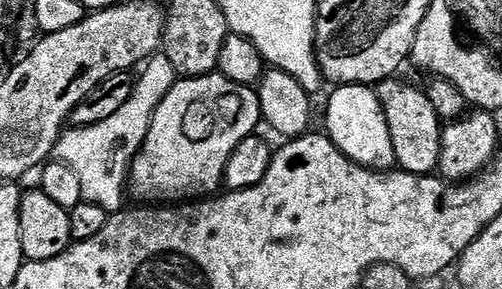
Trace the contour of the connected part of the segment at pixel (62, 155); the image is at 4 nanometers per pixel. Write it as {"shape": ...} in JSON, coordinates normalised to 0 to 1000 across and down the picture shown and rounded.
{"shape":[[[317,211],[317,225],[301,239],[301,253],[291,253],[293,266],[287,266],[283,253],[275,256],[273,273],[283,280],[285,294],[293,294],[293,308],[285,308],[285,322],[269,336],[269,363],[257,363],[261,377],[243,363],[229,394],[229,419],[209,412],[207,422],[165,426],[157,433],[159,446],[127,443],[116,464],[106,502],[108,554],[127,557],[131,571],[145,578],[145,592],[153,592],[153,619],[161,619],[167,699],[193,706],[217,744],[227,744],[247,720],[245,678],[257,668],[255,640],[263,574],[253,564],[253,529],[247,529],[247,512],[237,502],[237,481],[229,460],[239,460],[237,446],[245,446],[245,391],[277,391],[277,405],[285,405],[285,391],[293,391],[293,363],[301,363],[301,336],[317,336],[317,322],[331,332],[325,308],[339,315],[333,280],[351,280],[341,270],[349,246],[351,239],[333,239],[333,225]]]}

